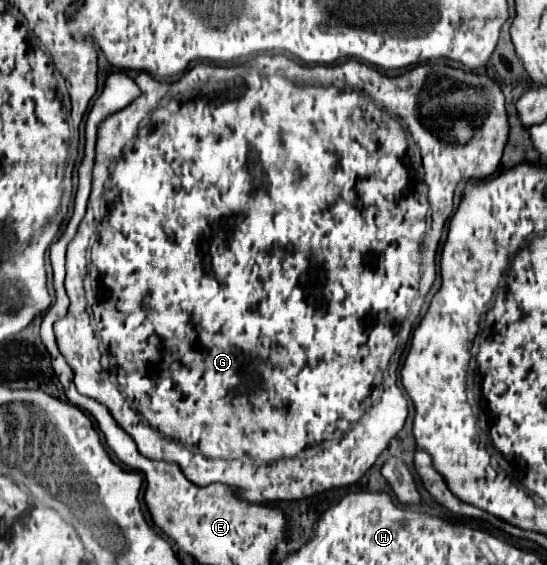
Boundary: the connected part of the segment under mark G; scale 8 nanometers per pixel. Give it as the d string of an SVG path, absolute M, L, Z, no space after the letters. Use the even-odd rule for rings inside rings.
M268 55L268 77L252 73L244 63L230 67L198 63L174 83L166 85L146 73L140 73L136 77L136 85L142 95L126 109L114 113L114 117L106 117L102 127L98 127L92 177L94 189L102 189L98 195L104 197L102 203L106 203L106 215L102 217L100 213L96 219L98 211L94 209L94 191L88 213L82 219L76 237L70 241L66 255L66 291L70 297L70 309L64 319L54 323L54 335L60 351L74 371L78 391L106 405L118 425L136 441L138 451L144 457L178 463L186 479L194 485L236 485L242 499L264 503L296 501L356 483L374 465L396 433L400 433L408 417L408 401L396 387L396 370L436 278L436 235L442 233L444 223L452 213L454 191L458 183L474 177L488 177L498 169L510 135L506 97L500 83L486 75L450 67L444 61L426 61L402 75L386 77L358 61L346 61L334 67L304 67L284 55ZM162 107L166 107L166 113L156 113L156 109ZM282 145L286 147L286 171L282 171ZM390 145L398 149L398 161L382 161L382 153L390 157ZM348 151L350 171L346 171L346 175L350 175L350 213L346 215L346 209L336 207L340 197L336 177L342 171L338 161L340 157L346 157ZM94 233L98 237L90 247L90 261L94 263L92 275L96 277L96 303L88 311L82 281L86 277L86 249ZM126 281L134 281L134 289L138 289L138 297L134 297L134 301L126 301Z

